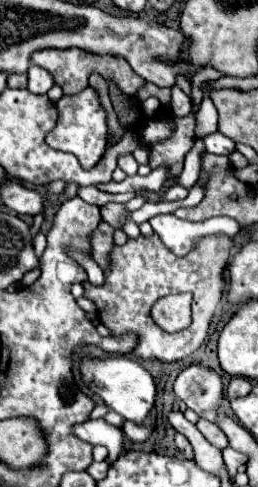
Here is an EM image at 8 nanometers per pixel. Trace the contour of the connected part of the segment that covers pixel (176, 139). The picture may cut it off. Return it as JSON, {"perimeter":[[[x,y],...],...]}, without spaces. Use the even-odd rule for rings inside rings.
{"perimeter":[[[192,114],[176,120],[174,134],[168,140],[152,146],[150,166],[158,168],[158,166],[166,164],[170,168],[170,176],[178,176],[182,172],[184,156],[194,146],[194,126],[196,126],[196,120]]]}

